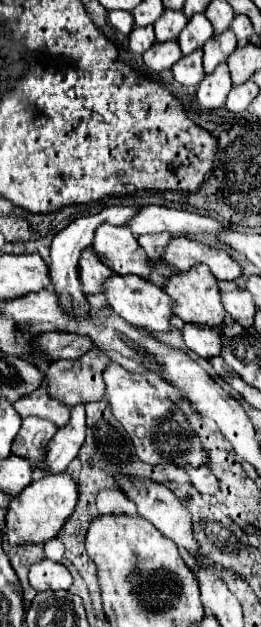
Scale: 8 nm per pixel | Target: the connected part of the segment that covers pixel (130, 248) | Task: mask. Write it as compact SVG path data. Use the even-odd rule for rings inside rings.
M102 224L96 230L94 238L94 252L104 260L108 268L112 268L116 274L138 274L142 278L150 278L156 270L160 276L170 278L178 270L166 264L164 260L158 260L150 264L146 252L140 248L136 236L124 228L124 226L112 226Z

